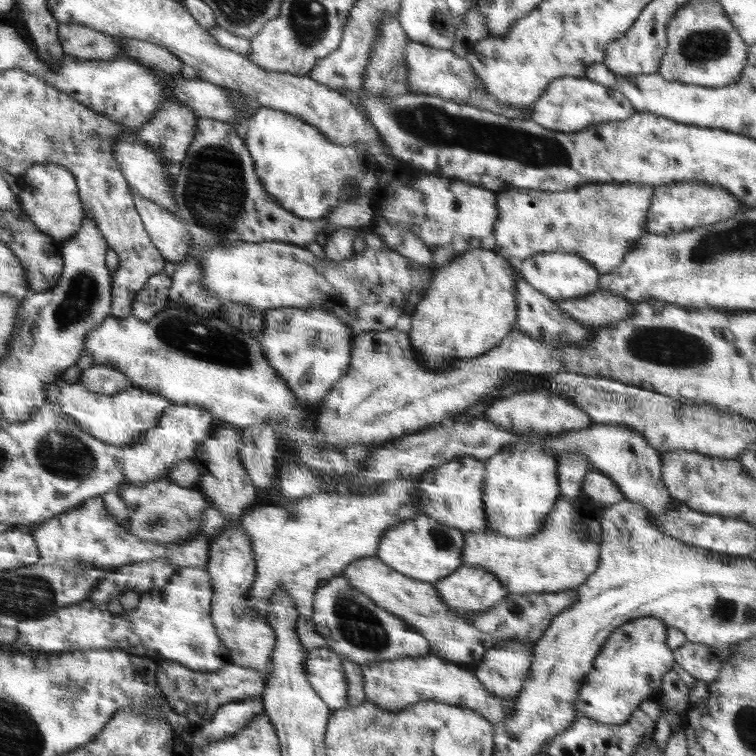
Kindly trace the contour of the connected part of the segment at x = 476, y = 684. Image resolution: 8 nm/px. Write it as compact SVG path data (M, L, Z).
M428 654L425 657L401 658L396 661L362 664L366 701L374 703L391 713L401 711L408 705L420 701L438 701L452 706L465 706L482 715L492 726L498 725L513 714L514 699L496 697L476 678L476 675L463 669L460 664L451 663L439 656Z

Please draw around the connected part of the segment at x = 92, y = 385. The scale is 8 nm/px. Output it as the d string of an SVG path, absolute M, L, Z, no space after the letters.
M96 365L83 370L79 381L84 384L87 391L100 392L100 394L118 394L129 389L132 384L121 370L110 365Z

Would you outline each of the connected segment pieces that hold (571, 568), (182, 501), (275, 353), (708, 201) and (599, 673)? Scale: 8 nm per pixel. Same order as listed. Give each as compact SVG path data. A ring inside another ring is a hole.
M581 493L576 498L558 499L546 517L545 526L526 538L508 538L496 531L466 531L461 564L485 568L495 574L502 586L512 594L558 592L577 588L586 582L599 565L599 543L602 540L599 518L605 508L606 506L599 505Z
M160 478L146 484L129 482L104 493L105 506L118 518L122 527L134 532L138 540L176 544L201 534L201 516L210 506L206 495L196 486L183 487L169 478Z
M280 308L264 311L262 340L266 360L294 391L298 402L315 408L327 397L332 386L349 369L351 361L351 330L326 308Z
M671 182L653 187L647 214L646 232L670 236L702 225L713 225L731 219L739 210L739 200L730 191L704 182Z
M643 616L636 618L625 625L619 626L606 639L598 656L594 659L594 664L585 678L583 685L580 686L577 694L577 701L574 712L576 718L587 716L592 720L604 722L608 725L622 725L630 715L639 708L641 702L650 698L660 688L662 677L675 665L673 660L673 651L666 645L667 624L661 618L652 618Z

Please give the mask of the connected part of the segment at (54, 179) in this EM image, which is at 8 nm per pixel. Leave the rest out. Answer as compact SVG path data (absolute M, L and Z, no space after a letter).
M44 163L34 165L19 178L19 196L24 213L38 230L50 235L57 242L64 242L79 232L85 218L78 182L72 171L66 170L64 166Z

